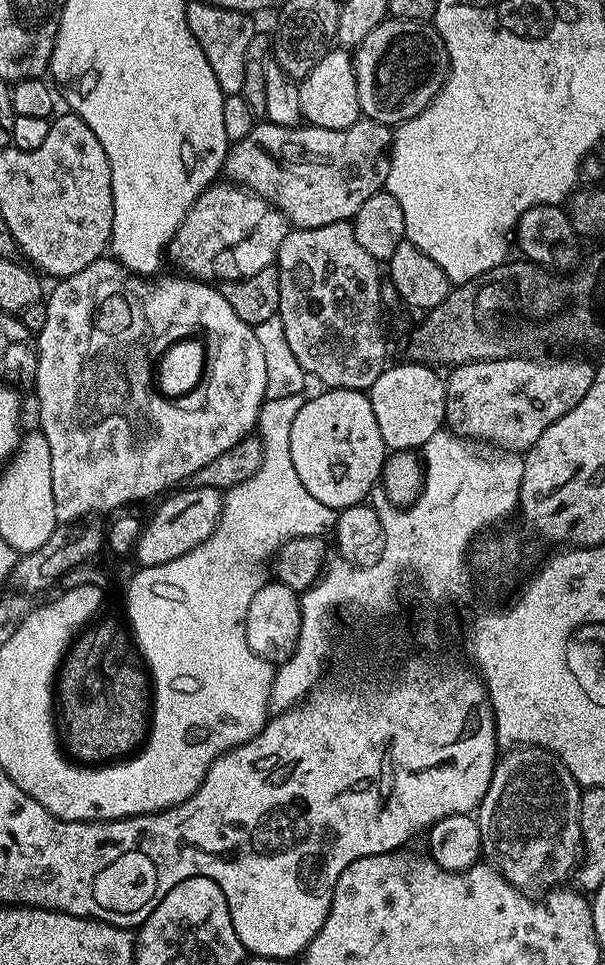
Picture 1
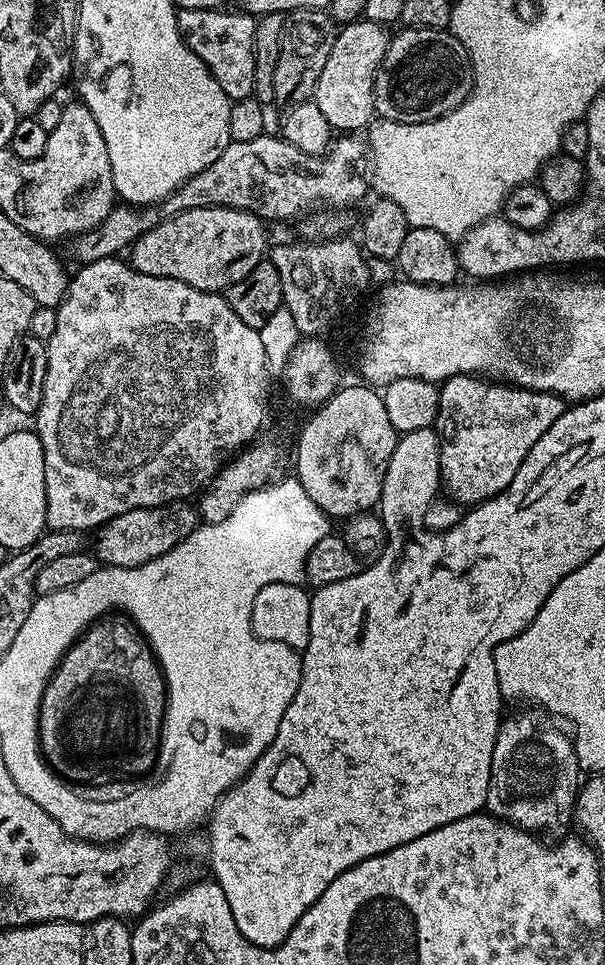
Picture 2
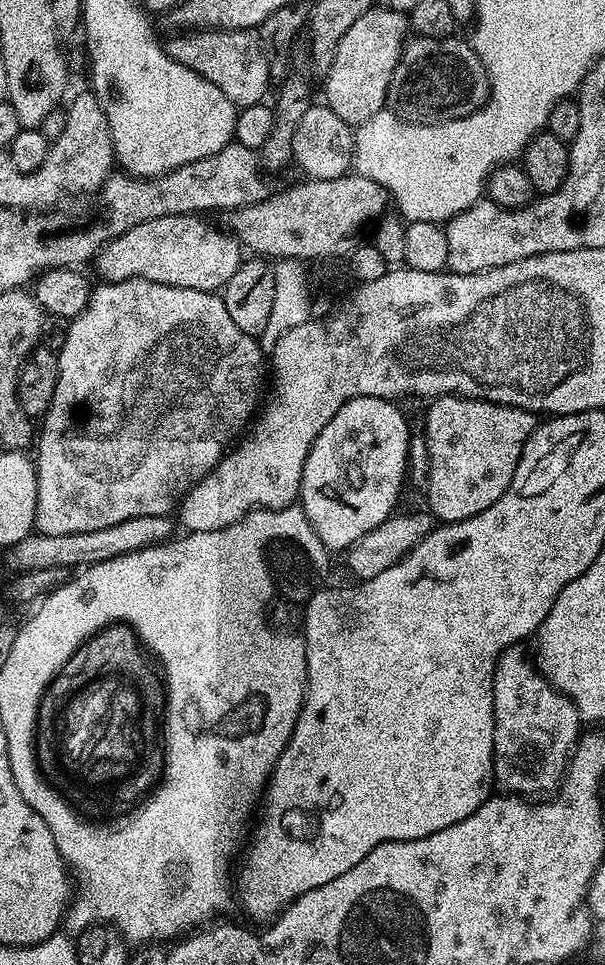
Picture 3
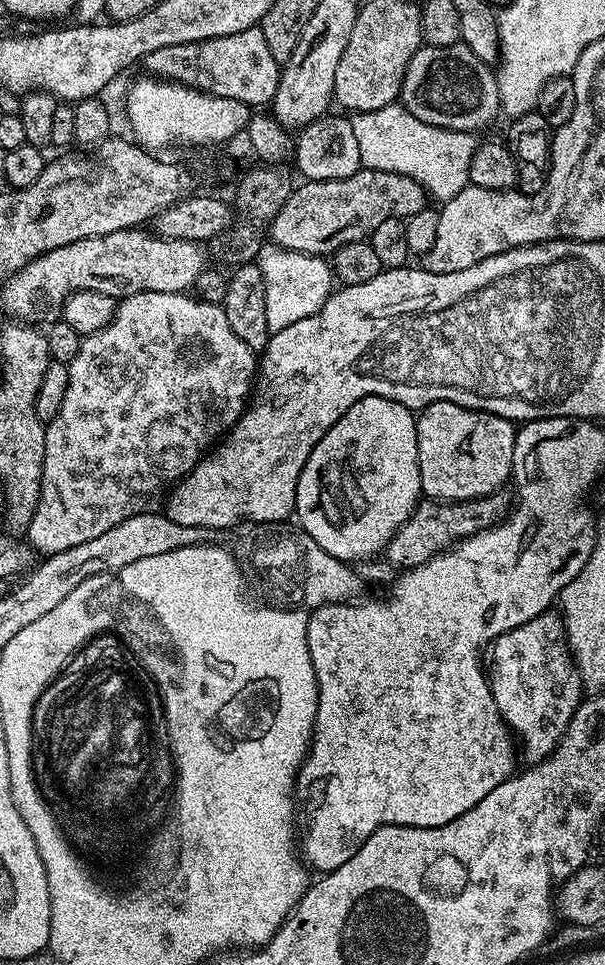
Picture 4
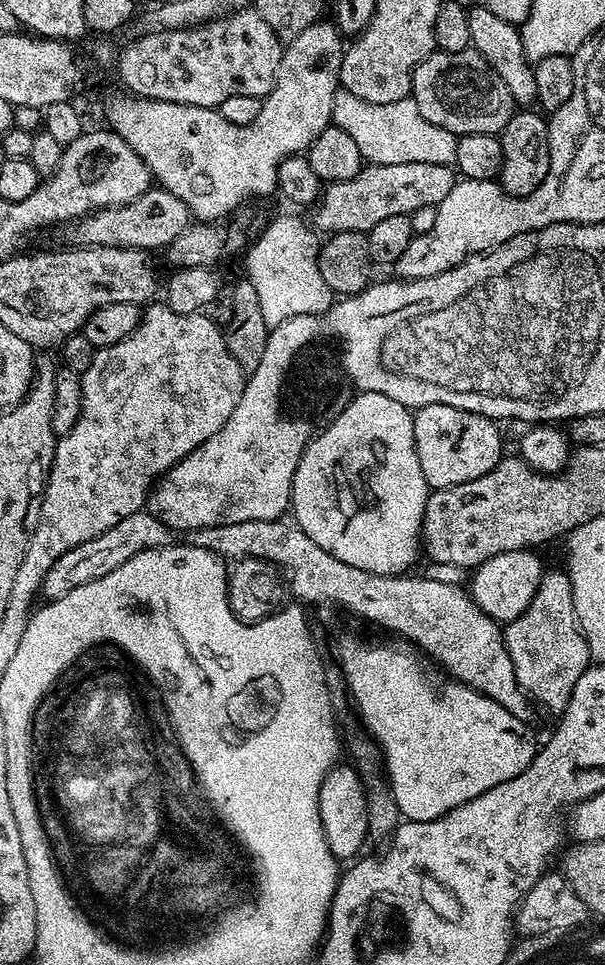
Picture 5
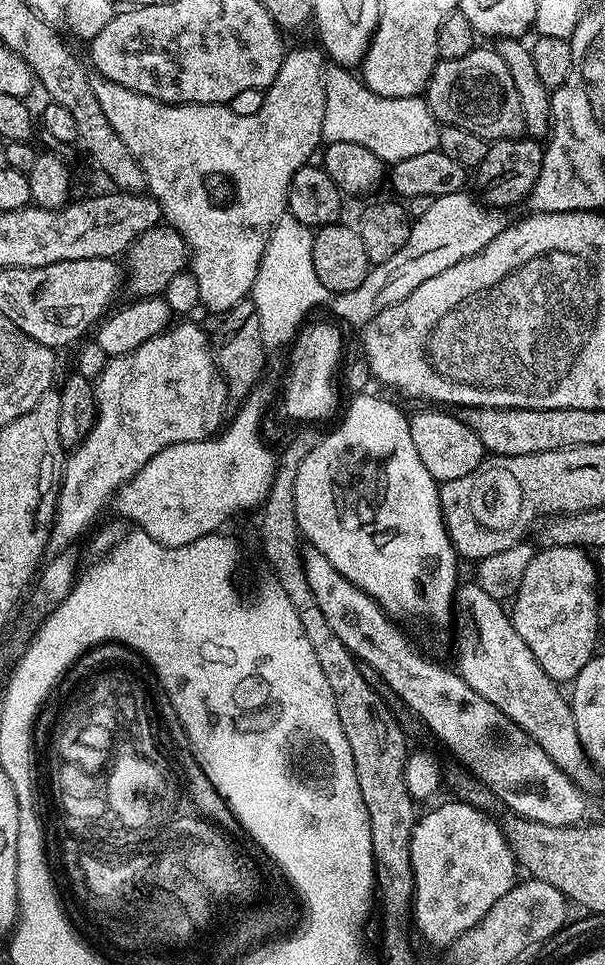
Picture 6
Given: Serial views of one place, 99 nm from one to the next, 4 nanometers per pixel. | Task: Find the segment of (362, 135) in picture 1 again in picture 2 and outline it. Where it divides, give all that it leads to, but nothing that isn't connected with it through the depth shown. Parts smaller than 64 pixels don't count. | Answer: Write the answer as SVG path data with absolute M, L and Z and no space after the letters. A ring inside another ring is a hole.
M265 134L250 142L234 140L202 174L194 174L177 192L161 200L158 207L113 207L111 214L94 231L83 232L71 241L72 256L80 266L107 256L119 257L123 248L124 251L131 249L142 233L175 212L222 206L252 212L265 222L295 221L321 206L332 210L351 209L351 204L358 203L368 188L370 192L370 153L359 135L344 134L333 139L323 156L311 156L298 150L298 146L280 134Z

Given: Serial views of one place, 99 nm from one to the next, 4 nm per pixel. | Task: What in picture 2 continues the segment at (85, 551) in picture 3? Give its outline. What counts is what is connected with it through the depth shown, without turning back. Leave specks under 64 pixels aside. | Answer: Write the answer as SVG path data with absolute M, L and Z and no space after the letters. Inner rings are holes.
M176 500L173 504L150 506L142 510L130 510L127 514L118 514L110 522L95 529L96 541L90 544L90 552L101 565L110 568L133 568L146 566L154 558L162 558L166 550L174 550L182 538L186 538L198 526L198 512L191 508L188 500Z

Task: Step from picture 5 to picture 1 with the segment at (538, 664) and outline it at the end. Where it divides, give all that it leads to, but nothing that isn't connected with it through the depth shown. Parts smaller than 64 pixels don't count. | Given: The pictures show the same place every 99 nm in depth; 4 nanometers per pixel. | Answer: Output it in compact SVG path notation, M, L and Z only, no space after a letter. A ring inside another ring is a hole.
M516 746L499 757L490 778L490 786L478 809L478 819L484 824L485 835L495 846L492 858L504 856L508 863L503 870L505 879L514 886L532 888L535 884L550 884L575 869L582 852L580 839L580 797L582 789L559 758L545 748Z

